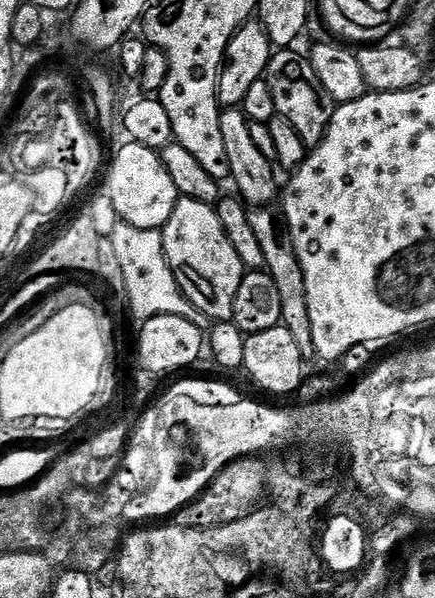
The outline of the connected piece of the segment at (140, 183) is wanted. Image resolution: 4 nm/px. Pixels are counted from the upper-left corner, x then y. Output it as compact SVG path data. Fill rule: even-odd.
M134 142L124 147L123 151L113 153L111 159L109 178L103 189L111 199L118 218L131 227L164 229L167 219L171 219L171 211L175 211L179 194L175 179L171 179L171 171L167 171L160 152Z

